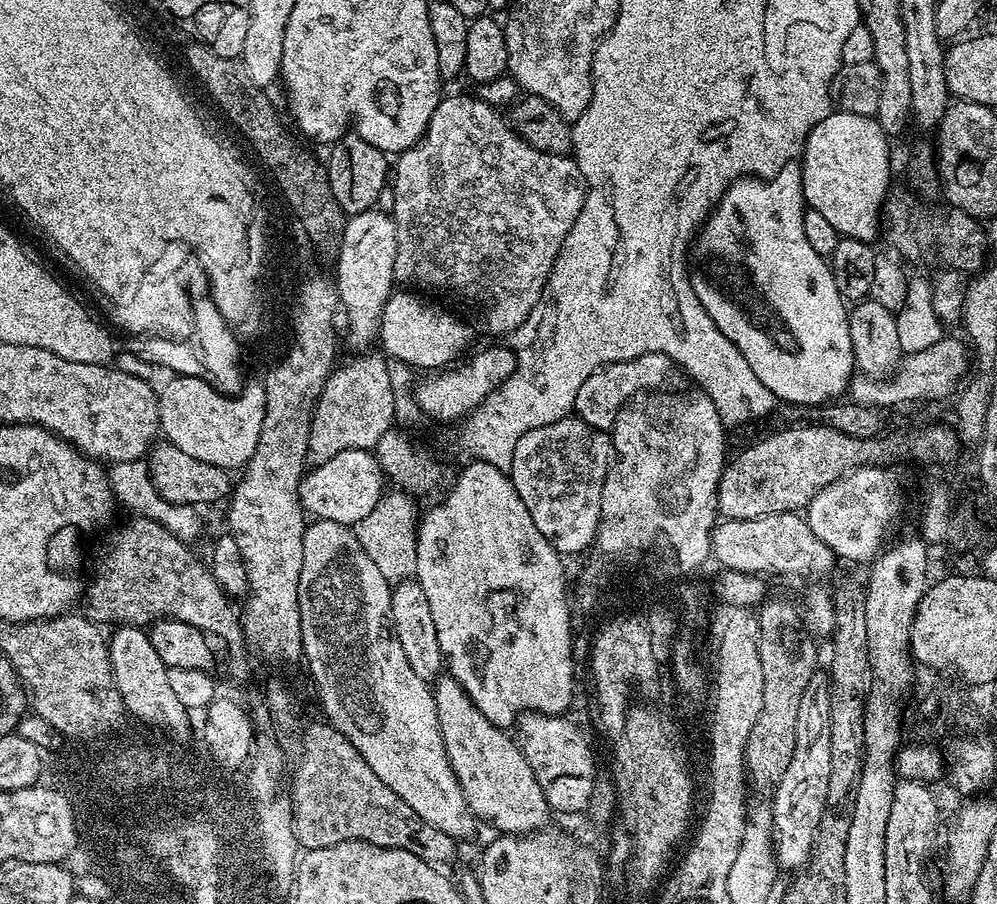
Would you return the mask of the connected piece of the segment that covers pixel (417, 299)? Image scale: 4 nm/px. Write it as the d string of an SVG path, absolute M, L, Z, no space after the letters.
M412 290L393 291L384 307L378 340L381 345L384 343L383 351L393 361L401 360L416 368L440 370L461 359L459 356L467 350L468 343L472 340L472 332L458 317L427 304L420 296L423 295Z

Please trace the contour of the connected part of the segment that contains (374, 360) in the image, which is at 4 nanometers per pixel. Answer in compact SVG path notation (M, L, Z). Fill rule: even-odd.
M360 354L357 360L352 360L349 364L333 367L331 375L328 376L328 380L325 381L323 387L320 390L320 395L316 398L316 403L310 413L312 421L310 422L310 442L308 443L308 464L315 466L330 461L330 458L334 458L336 454L346 450L347 448L364 448L364 449L375 449L376 443L385 434L386 431L390 431L394 428L394 422L392 419L396 416L396 392L392 389L392 376L388 373L389 361L385 359L383 355L380 356L364 356L368 354Z

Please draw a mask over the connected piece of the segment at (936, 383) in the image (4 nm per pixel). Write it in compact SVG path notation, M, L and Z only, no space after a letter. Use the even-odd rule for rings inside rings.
M933 348L932 352L905 355L893 374L885 377L874 377L856 374L848 385L847 395L853 404L887 409L887 404L900 404L903 400L948 400L955 397L952 384L960 376L960 348Z

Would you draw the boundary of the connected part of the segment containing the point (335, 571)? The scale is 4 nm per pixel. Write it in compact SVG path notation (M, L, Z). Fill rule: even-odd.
M313 519L305 527L302 538L302 570L300 585L298 586L298 606L301 608L302 626L301 646L303 659L305 661L308 659L308 672L312 675L313 682L316 683L316 692L320 695L321 706L324 707L323 719L336 727L354 744L358 753L362 754L374 773L378 774L378 777L382 778L382 781L386 782L387 786L390 786L390 789L394 790L394 793L398 794L402 801L406 802L425 823L444 831L446 835L457 841L472 840L475 836L480 836L486 832L486 828L469 810L466 798L462 794L462 786L448 761L446 746L442 742L442 734L438 726L436 703L432 697L433 689L429 683L424 682L422 678L418 678L418 675L414 674L413 667L406 660L405 651L402 650L402 645L396 637L396 631L392 624L391 596L390 582L382 574L382 570L378 570L378 566L374 566L374 562L370 562L370 554L366 554L366 550L362 550L355 531L349 525Z

